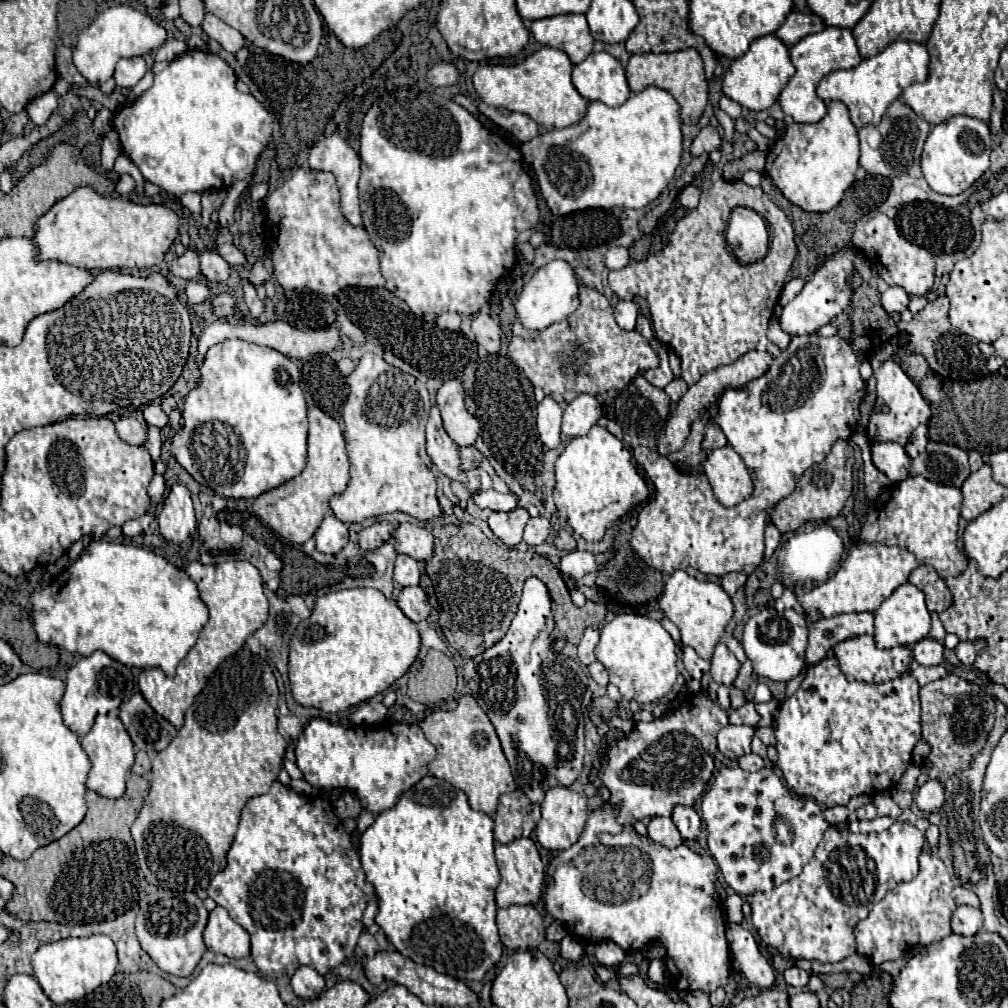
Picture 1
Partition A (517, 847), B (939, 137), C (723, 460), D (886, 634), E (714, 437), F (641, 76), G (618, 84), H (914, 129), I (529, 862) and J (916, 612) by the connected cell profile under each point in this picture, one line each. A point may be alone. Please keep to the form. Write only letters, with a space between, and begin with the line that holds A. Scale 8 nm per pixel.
A I
B
C
D J
E
F
G
H

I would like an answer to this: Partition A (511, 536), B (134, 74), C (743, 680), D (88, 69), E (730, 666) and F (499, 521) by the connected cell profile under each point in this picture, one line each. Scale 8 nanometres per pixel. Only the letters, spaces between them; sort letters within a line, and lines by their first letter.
A F
B
C
D
E

